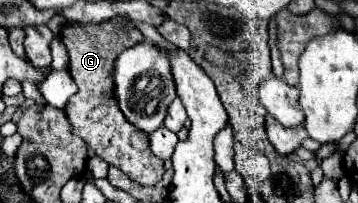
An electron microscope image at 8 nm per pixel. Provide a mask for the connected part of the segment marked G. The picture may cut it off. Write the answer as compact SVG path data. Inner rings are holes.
M114 18L104 24L66 24L60 40L68 48L70 54L70 76L74 78L78 92L70 98L66 106L66 116L72 124L74 134L82 136L84 142L104 158L110 166L116 166L122 170L128 178L138 182L140 186L150 186L160 182L164 174L164 162L156 158L150 150L148 134L142 134L132 126L114 100L112 90L112 66L120 52L128 50L130 46L144 40L144 36L138 30L126 28L128 20Z

